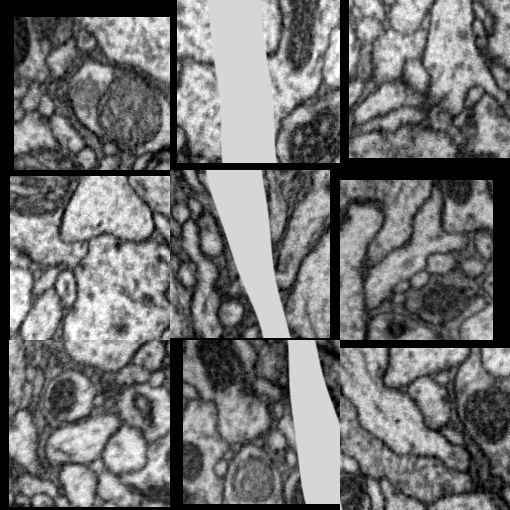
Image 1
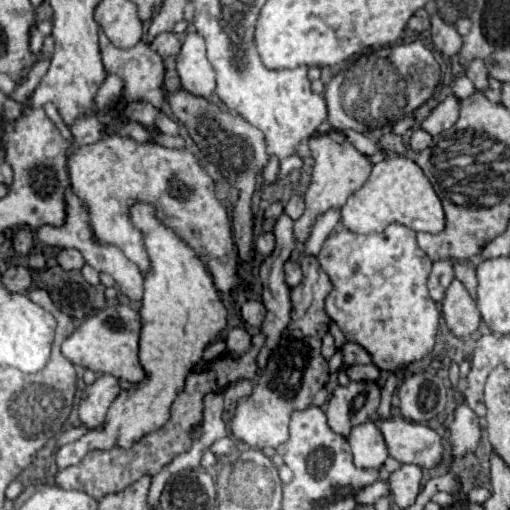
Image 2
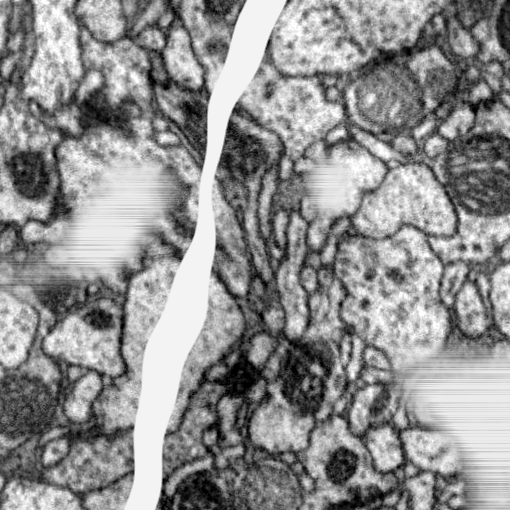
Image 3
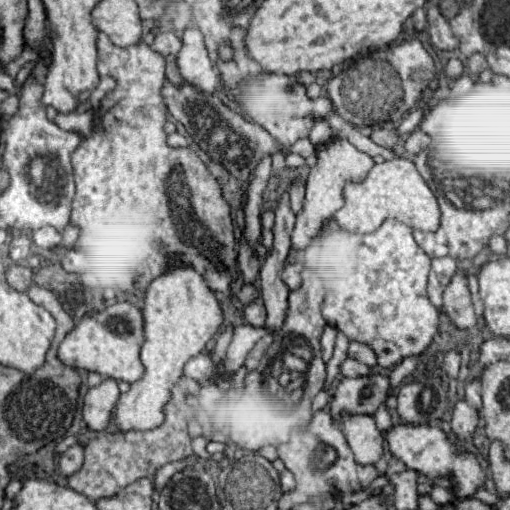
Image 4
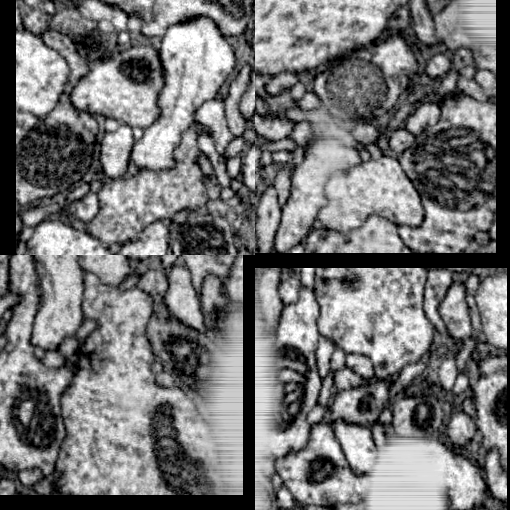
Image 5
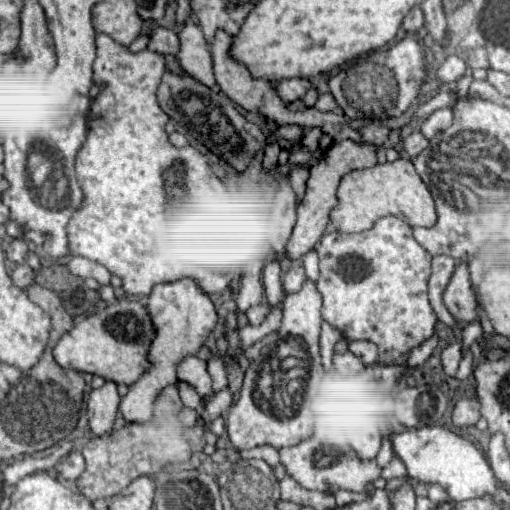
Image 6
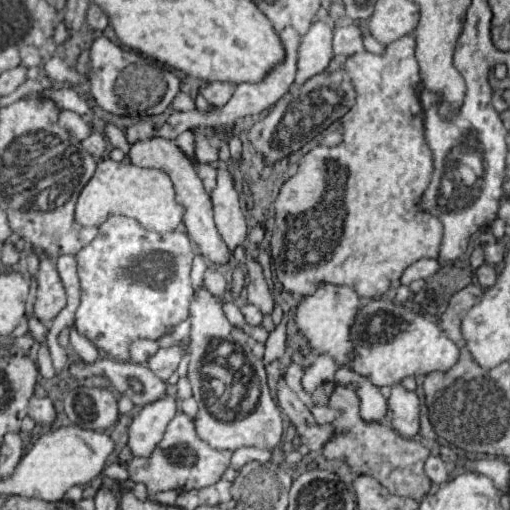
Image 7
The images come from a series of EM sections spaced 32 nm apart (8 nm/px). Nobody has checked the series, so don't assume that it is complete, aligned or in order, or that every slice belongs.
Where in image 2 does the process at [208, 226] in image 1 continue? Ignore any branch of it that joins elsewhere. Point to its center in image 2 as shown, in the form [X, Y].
[266, 244]

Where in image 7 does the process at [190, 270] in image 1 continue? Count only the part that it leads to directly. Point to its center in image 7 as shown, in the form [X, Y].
[215, 283]

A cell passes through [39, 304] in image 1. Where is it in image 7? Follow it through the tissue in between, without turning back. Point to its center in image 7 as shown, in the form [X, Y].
[50, 296]

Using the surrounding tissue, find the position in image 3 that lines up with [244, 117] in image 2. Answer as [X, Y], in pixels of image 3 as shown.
[255, 120]

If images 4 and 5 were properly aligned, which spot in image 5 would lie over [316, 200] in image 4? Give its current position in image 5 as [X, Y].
[301, 198]

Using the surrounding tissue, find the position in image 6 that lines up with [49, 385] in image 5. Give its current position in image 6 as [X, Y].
[62, 145]

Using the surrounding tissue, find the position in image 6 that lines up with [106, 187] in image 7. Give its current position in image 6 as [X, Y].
[403, 187]

